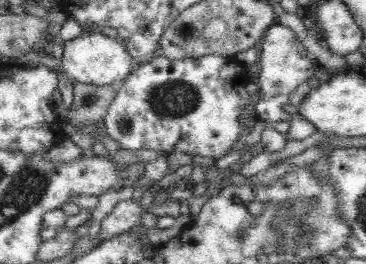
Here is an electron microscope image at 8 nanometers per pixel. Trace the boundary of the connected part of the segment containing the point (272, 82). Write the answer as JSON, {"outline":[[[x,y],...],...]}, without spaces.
{"outline":[[[280,22],[269,26],[259,41],[261,48],[259,88],[261,99],[255,105],[257,119],[270,121],[274,124],[291,120],[288,104],[292,93],[304,84],[315,72],[318,66],[310,61],[304,44],[296,37],[296,32]]]}

